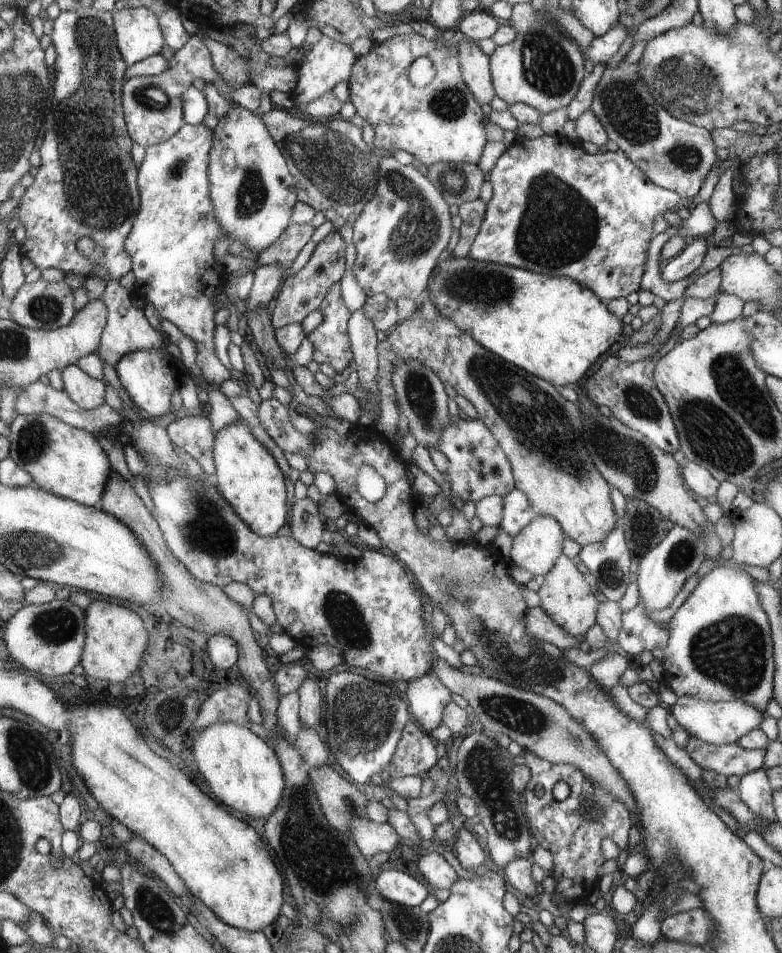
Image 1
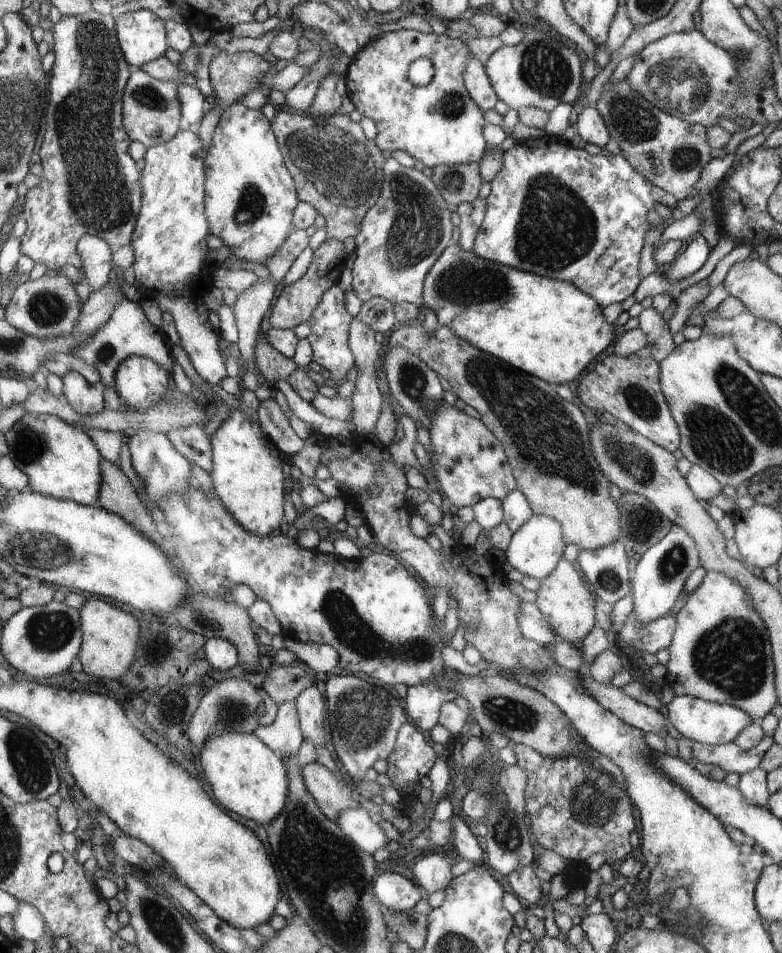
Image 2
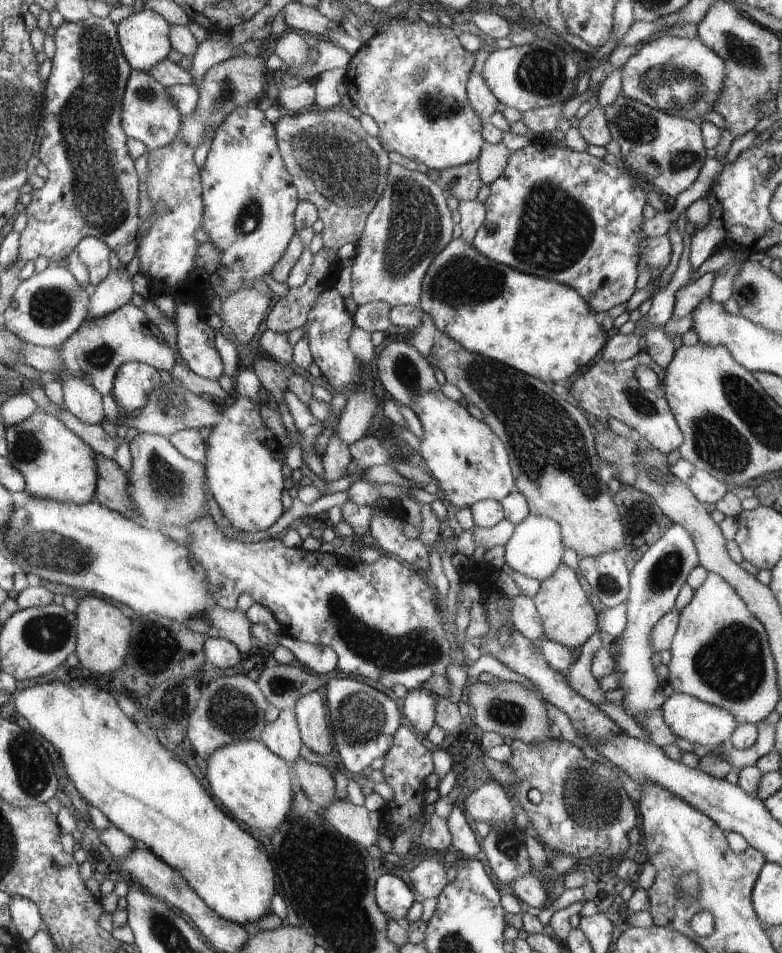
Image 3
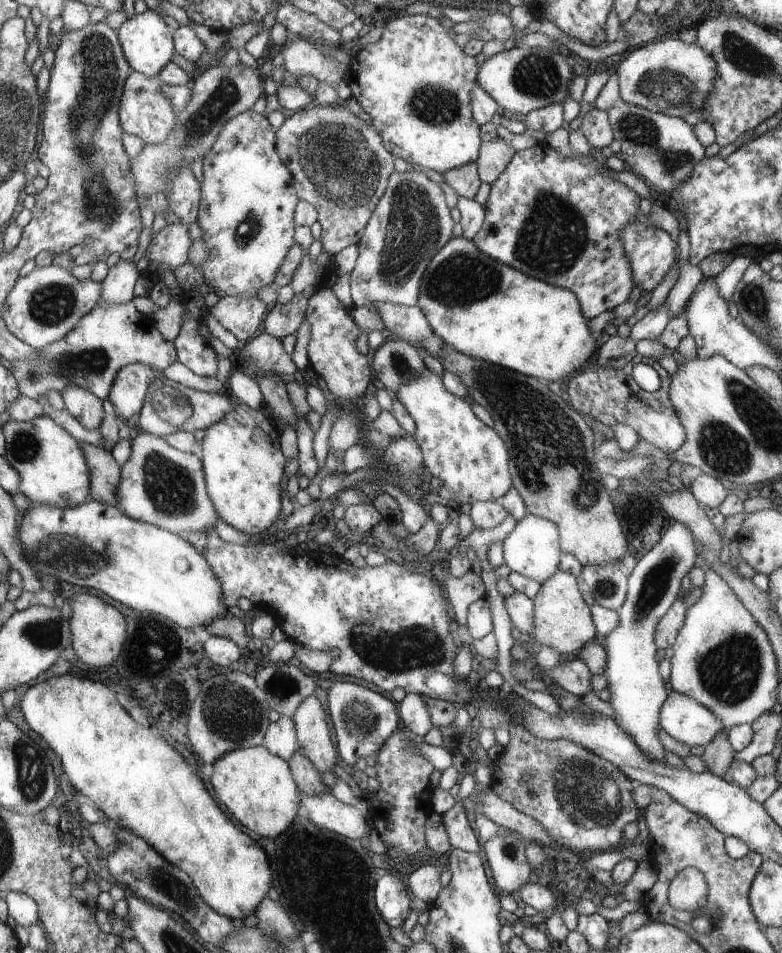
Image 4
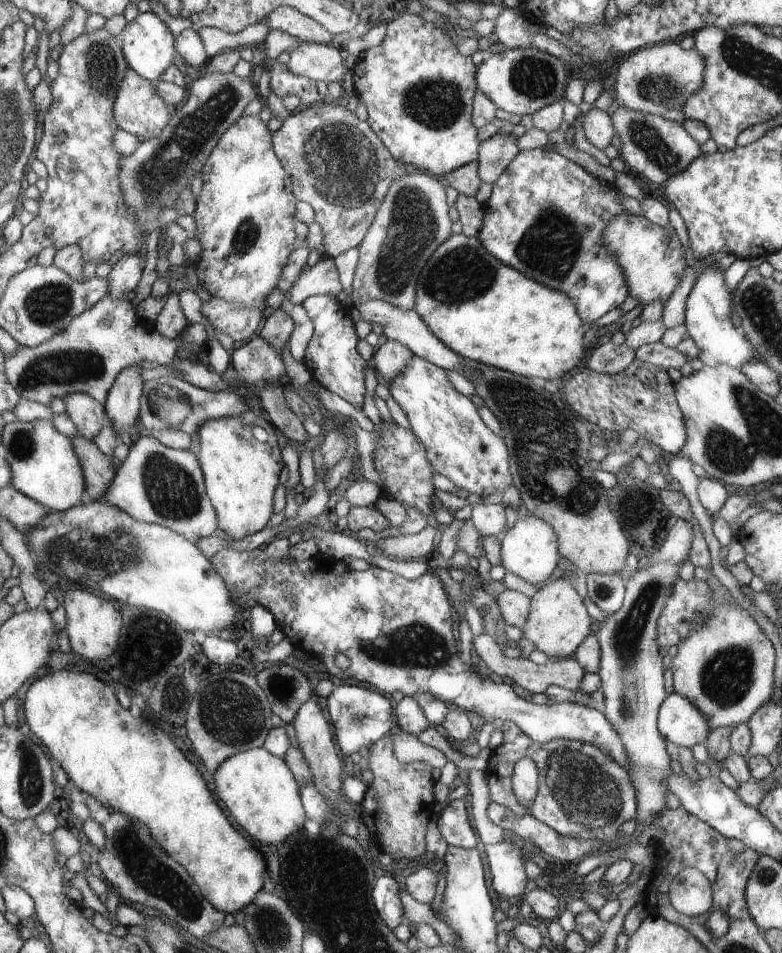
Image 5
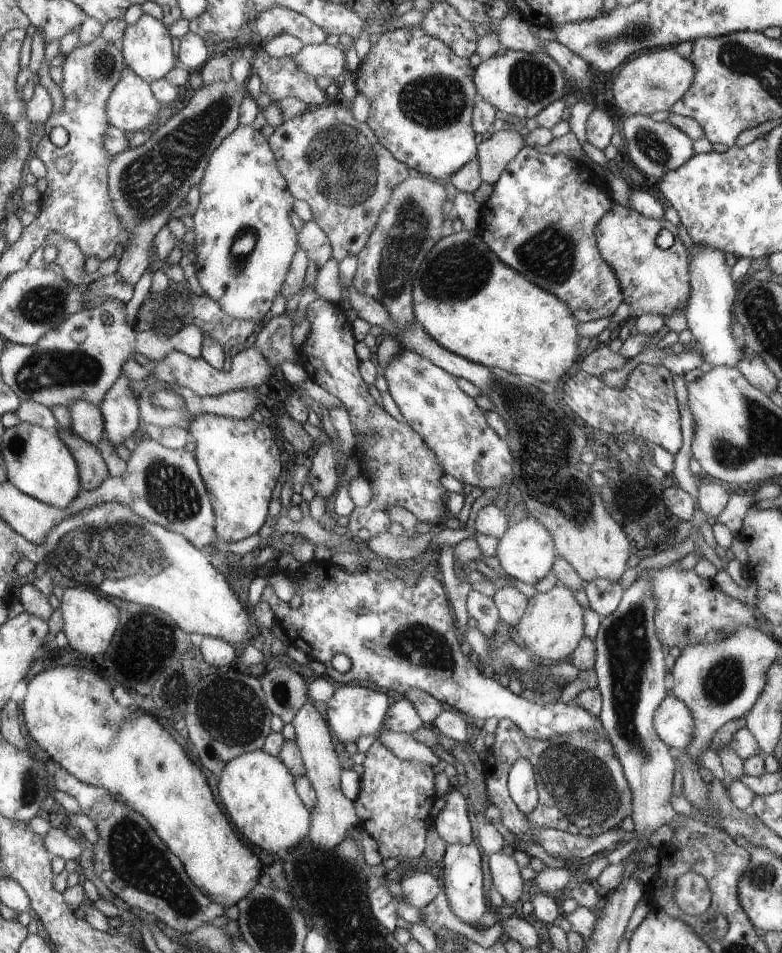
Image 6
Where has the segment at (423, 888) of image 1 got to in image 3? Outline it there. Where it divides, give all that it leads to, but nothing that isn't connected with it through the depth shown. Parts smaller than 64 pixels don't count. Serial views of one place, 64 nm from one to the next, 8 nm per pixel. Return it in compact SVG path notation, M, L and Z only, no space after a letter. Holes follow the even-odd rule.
M390 874L379 876L376 902L390 919L403 923L417 900L419 900L417 893L402 878Z

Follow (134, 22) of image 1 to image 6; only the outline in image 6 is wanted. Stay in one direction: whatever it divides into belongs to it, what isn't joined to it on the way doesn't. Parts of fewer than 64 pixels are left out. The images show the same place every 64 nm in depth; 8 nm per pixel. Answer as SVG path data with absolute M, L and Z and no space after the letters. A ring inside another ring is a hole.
M144 14L136 23L127 25L119 47L126 66L150 84L158 79L164 79L176 66L172 51L172 35L170 35L168 27L160 19L155 19L150 15Z

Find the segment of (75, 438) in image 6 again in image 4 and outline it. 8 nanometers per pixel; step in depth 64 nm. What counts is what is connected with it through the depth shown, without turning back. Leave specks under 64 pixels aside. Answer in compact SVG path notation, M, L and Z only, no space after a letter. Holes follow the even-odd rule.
M81 442L87 459L92 478L91 497L93 501L104 505L118 506L119 487L122 482L121 468L114 460L111 453L108 453L98 446Z

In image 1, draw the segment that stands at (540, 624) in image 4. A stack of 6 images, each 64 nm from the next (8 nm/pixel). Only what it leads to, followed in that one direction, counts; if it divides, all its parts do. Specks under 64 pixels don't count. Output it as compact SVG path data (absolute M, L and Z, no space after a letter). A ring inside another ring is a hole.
M562 555L554 564L553 571L544 576L544 582L538 590L540 595L540 606L546 614L550 614L550 619L554 620L558 626L564 628L570 636L584 638L586 632L596 624L598 608L598 598L590 590L588 582L584 576L578 572L578 568L570 562L570 558Z

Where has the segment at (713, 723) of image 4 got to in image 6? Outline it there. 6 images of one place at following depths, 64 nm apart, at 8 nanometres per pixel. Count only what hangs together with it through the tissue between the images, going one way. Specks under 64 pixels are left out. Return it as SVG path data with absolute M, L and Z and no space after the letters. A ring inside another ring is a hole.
M670 695L655 714L653 727L673 751L684 751L697 732L697 722L684 701Z

